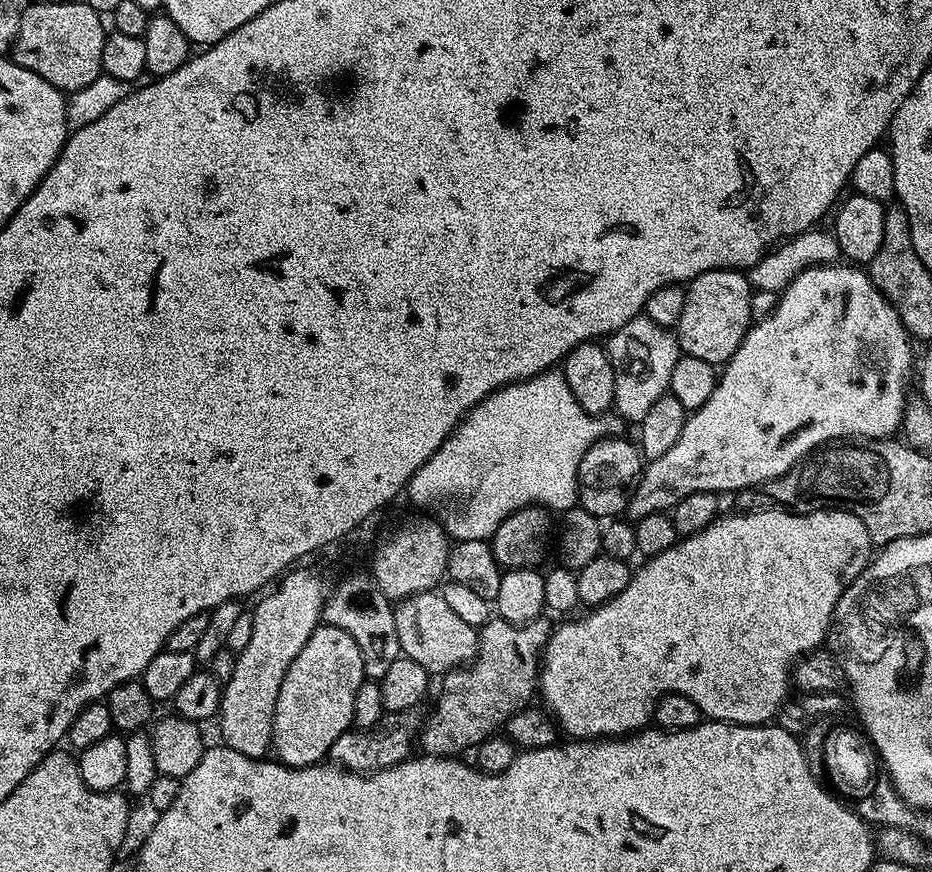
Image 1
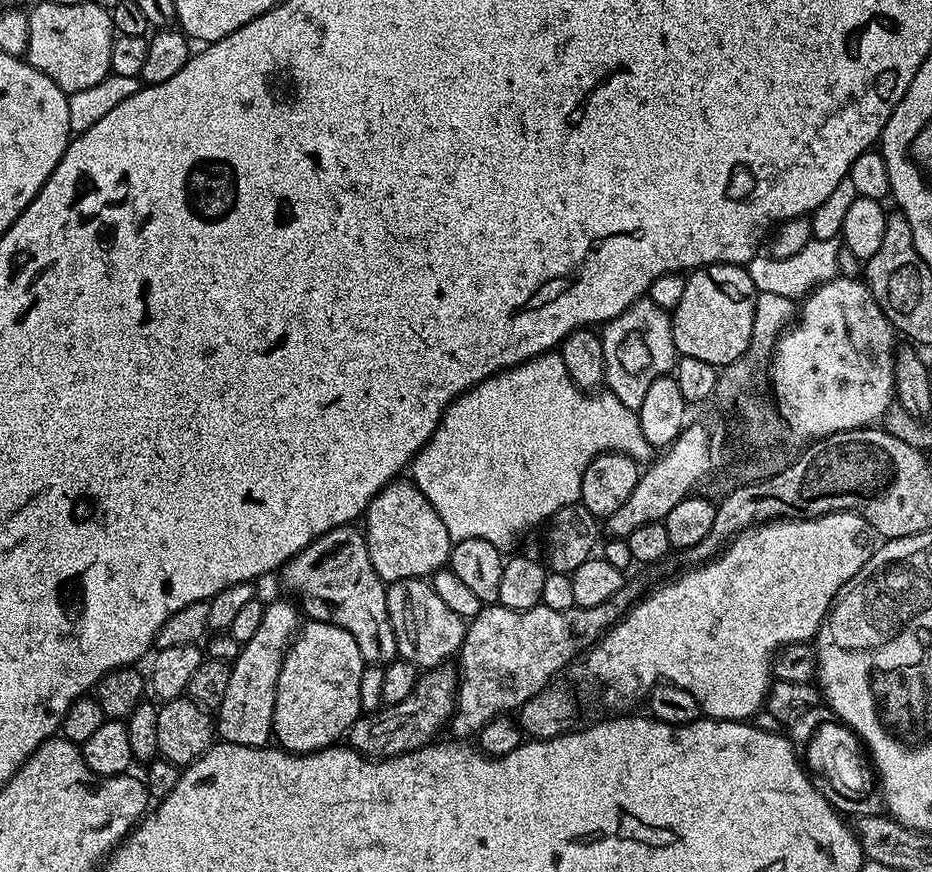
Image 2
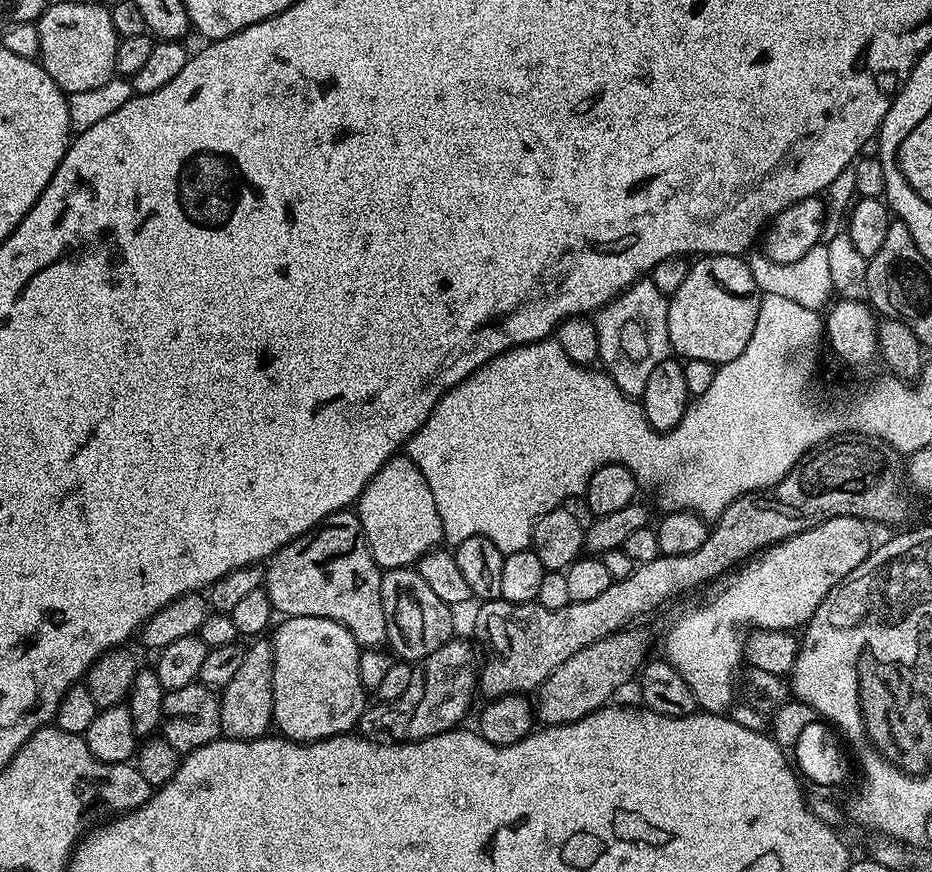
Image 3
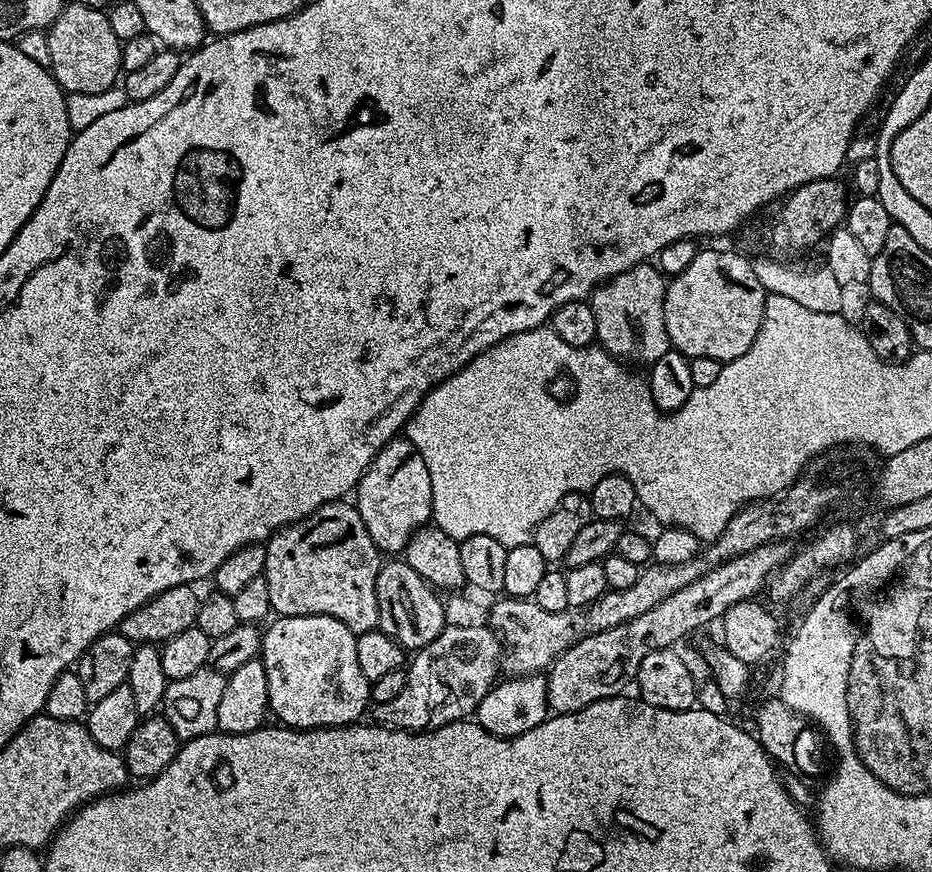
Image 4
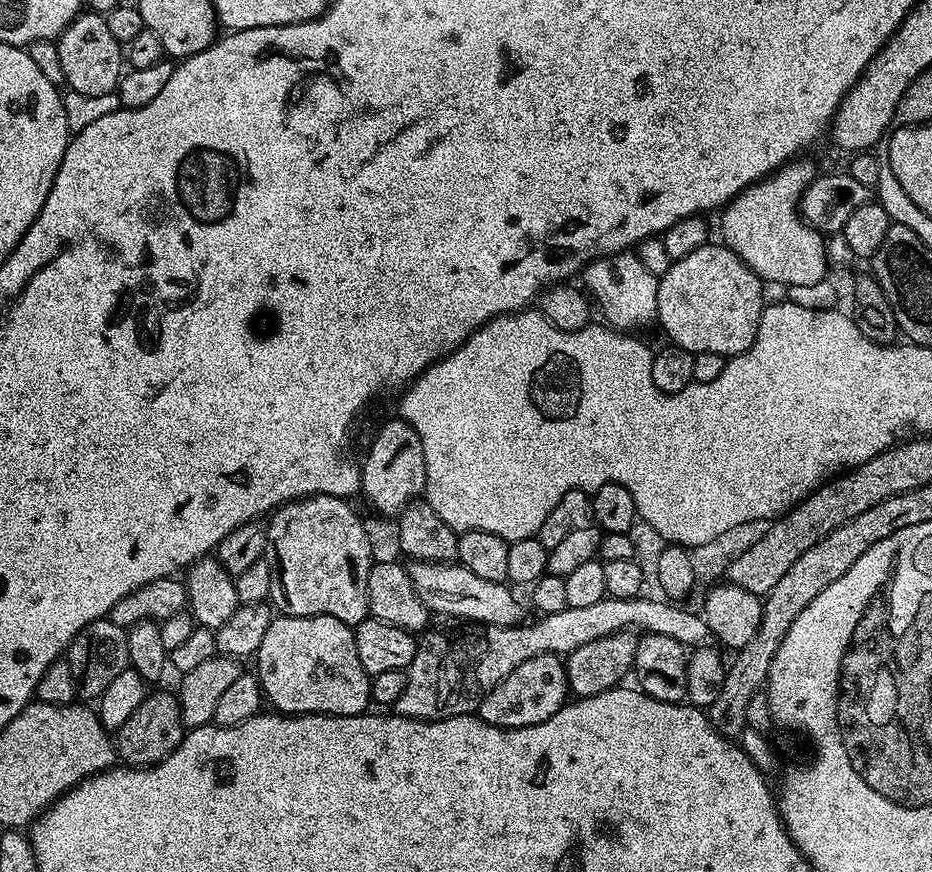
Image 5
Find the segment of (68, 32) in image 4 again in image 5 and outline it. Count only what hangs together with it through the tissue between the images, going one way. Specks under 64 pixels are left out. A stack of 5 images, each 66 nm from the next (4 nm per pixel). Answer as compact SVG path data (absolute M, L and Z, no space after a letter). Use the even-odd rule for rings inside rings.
M81 11L70 26L55 41L58 62L62 62L64 84L78 94L110 94L120 87L120 78L126 68L126 56L122 46L110 34L104 17L97 12Z

